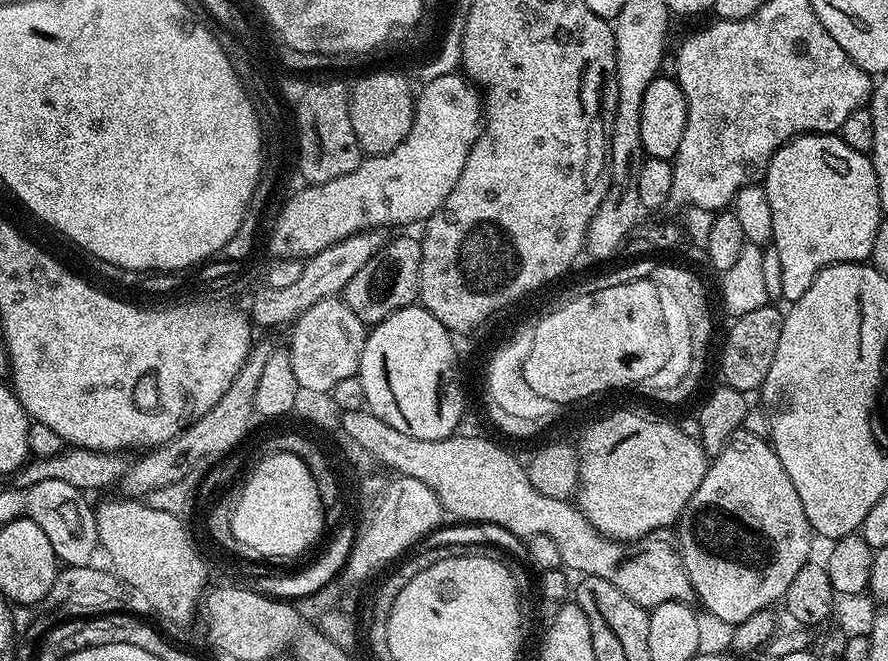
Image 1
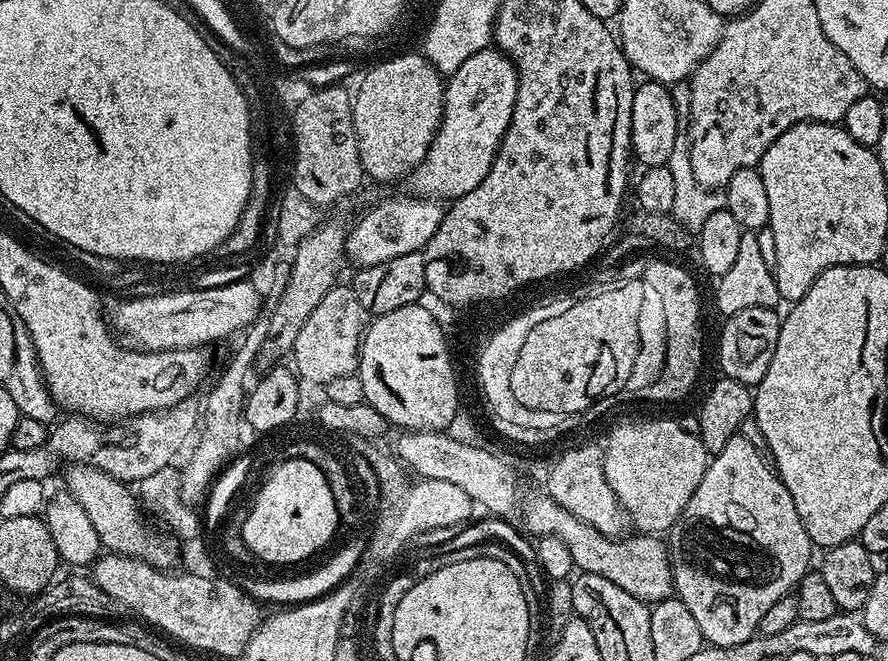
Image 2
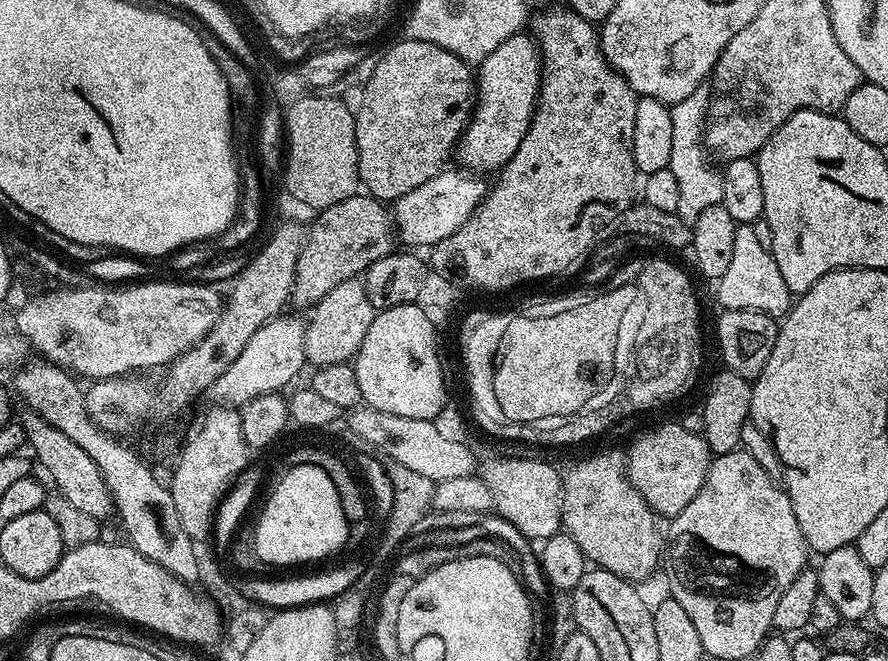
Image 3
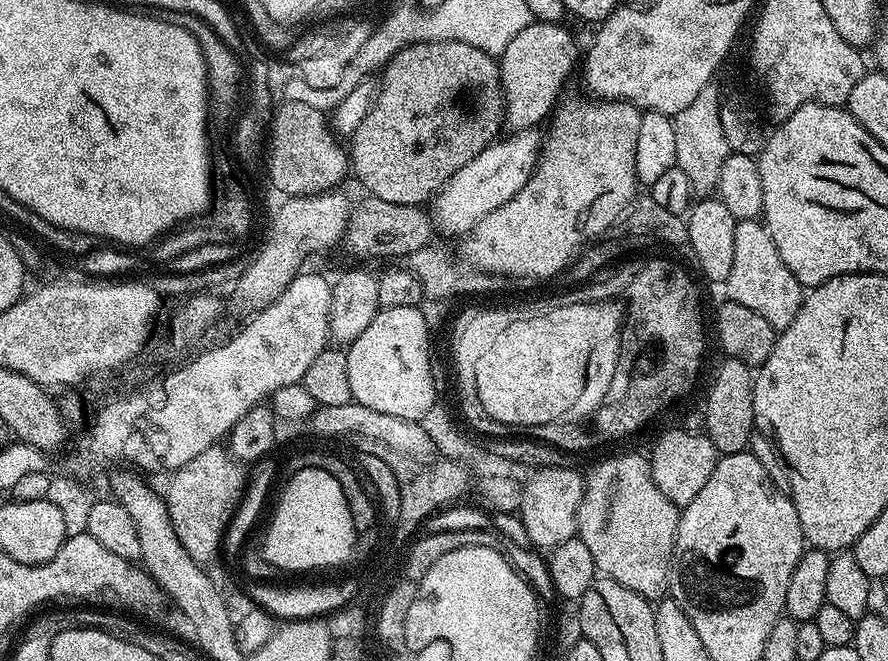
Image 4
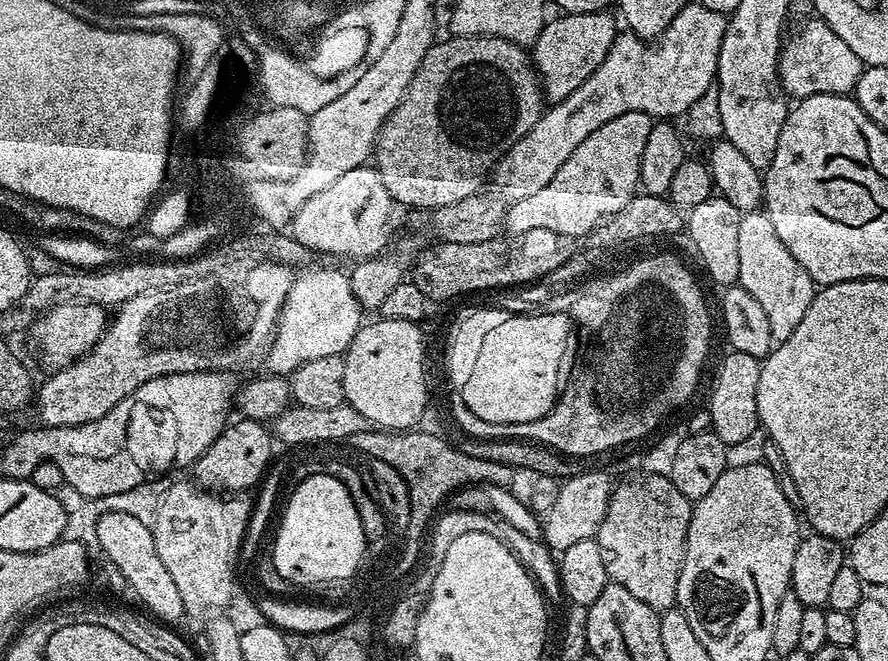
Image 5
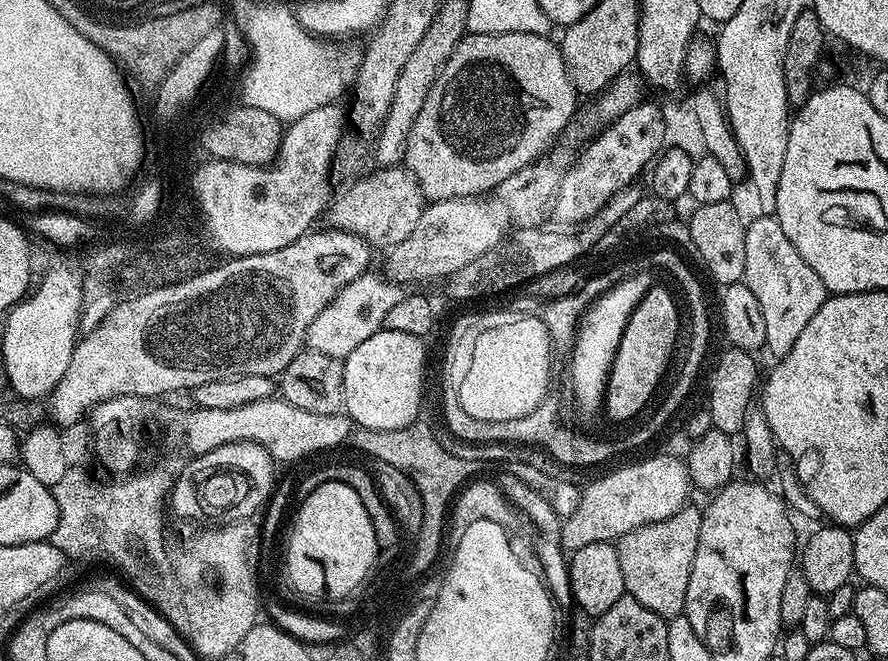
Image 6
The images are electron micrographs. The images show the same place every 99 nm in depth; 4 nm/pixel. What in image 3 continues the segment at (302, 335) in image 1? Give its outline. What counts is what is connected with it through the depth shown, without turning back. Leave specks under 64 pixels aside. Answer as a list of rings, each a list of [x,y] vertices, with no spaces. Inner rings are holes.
[[[359,279],[347,280],[334,286],[326,298],[322,298],[311,309],[312,317],[307,317],[304,331],[304,355],[312,366],[321,364],[349,363],[366,338],[370,322],[376,317],[377,309],[372,307],[363,283]]]

